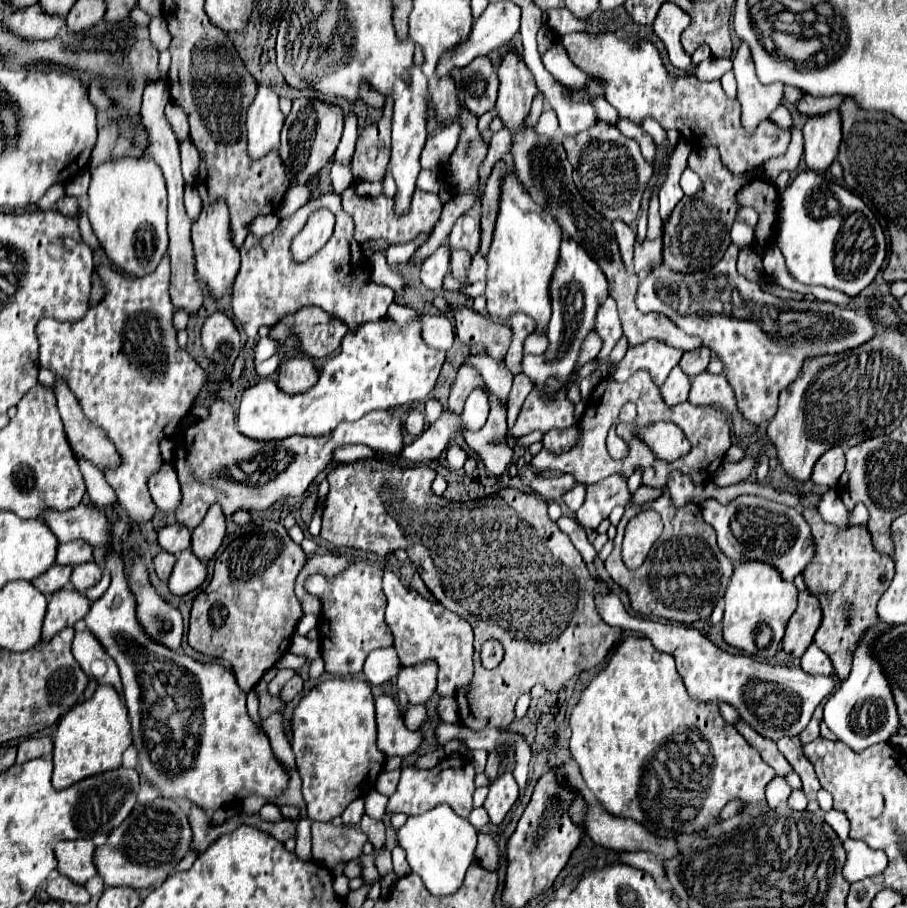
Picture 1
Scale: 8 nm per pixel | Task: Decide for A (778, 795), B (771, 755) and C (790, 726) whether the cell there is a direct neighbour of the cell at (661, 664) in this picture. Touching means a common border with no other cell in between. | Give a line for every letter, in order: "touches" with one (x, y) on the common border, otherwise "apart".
A: touches (765, 791)
B: touches (756, 750)
C: touches (678, 672)

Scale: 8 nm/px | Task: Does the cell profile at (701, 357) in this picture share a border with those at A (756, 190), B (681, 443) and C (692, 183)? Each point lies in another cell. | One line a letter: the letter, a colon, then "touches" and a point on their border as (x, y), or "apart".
A: apart
B: apart
C: apart

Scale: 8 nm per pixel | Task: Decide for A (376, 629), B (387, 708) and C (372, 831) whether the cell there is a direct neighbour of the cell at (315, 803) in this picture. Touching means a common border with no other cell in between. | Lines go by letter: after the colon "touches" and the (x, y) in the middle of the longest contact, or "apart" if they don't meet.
A: touches (344, 676)
B: touches (376, 731)
C: apart

